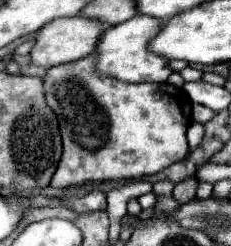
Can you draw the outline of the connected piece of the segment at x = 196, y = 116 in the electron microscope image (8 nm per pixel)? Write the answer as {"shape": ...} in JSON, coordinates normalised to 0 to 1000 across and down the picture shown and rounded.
{"shape":[[[835,423],[835,439],[827,439],[827,463],[835,463],[835,488],[844,496],[905,496],[922,472],[931,472],[931,455],[922,447],[905,447],[905,439],[887,439],[887,431],[870,431],[870,423]]]}

